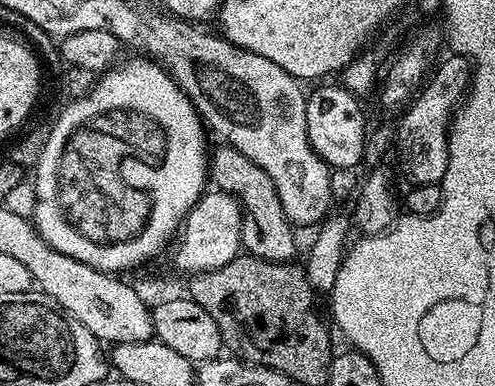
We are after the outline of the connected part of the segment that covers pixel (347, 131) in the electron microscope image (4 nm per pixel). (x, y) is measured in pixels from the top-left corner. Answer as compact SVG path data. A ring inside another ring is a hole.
M341 84L318 86L314 91L309 91L306 99L308 140L314 151L326 161L326 165L335 171L350 170L362 162L368 125L366 126L366 114L358 102L361 102L359 95Z

